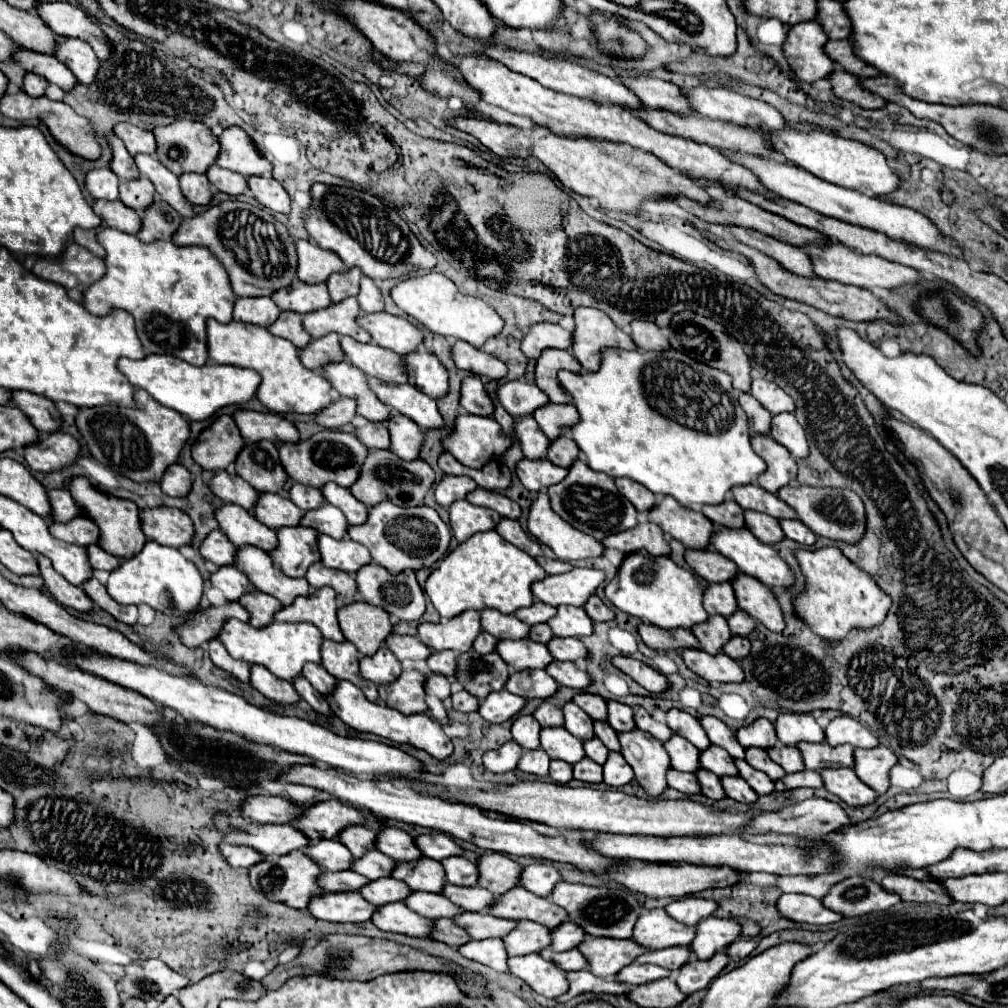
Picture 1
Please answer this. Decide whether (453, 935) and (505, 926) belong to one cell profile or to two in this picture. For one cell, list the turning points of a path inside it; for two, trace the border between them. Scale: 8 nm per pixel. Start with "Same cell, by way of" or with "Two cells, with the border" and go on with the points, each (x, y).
Two cells, with the border (453, 919), (459, 926), (461, 926), (461, 928), (464, 928), (469, 933), (469, 936), (471, 936), (472, 939)

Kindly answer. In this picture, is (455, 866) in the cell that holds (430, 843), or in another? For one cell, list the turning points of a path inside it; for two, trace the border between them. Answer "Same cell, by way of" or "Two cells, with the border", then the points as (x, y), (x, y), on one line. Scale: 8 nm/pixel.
Two cells, with the border (441, 861), (445, 858), (450, 858), (451, 856), (462, 856), (467, 857), (471, 862), (477, 863)

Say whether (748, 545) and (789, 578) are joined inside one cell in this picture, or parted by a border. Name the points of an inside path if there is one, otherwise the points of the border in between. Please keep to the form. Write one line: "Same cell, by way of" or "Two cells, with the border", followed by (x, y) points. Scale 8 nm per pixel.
Same cell, by way of (759, 562)

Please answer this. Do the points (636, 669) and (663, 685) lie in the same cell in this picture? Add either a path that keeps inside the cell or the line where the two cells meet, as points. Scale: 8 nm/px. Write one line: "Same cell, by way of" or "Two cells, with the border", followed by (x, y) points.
Same cell, by way of (642, 677)

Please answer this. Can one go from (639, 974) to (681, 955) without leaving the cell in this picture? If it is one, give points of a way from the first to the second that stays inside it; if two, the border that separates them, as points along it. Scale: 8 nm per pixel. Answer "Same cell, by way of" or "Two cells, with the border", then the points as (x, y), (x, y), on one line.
Two cells, with the border (636, 961), (636, 963), (642, 965), (662, 966), (663, 968), (670, 970), (674, 975)

